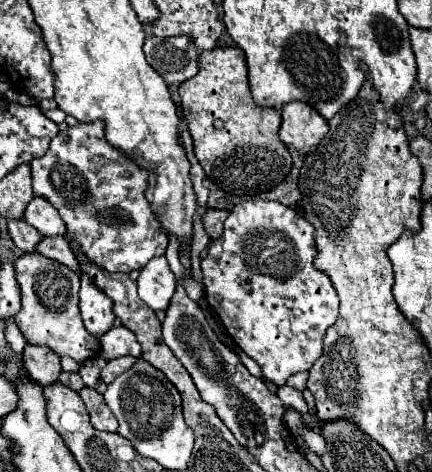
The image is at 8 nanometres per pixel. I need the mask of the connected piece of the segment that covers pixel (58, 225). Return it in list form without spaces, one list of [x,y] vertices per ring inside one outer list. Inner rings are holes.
[[[34,197],[30,201],[30,205],[26,207],[26,213],[24,213],[24,221],[30,223],[32,227],[36,227],[44,237],[66,233],[66,225],[60,219],[58,211],[42,197]]]

